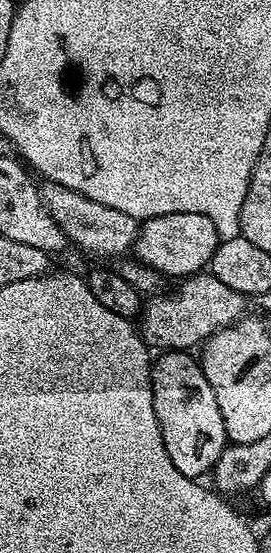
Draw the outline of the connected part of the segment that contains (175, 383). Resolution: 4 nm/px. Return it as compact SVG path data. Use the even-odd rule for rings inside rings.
M167 350L160 356L151 366L151 389L165 450L181 474L206 477L229 443L217 398L213 398L213 386L205 378L202 363L196 357L194 360L190 351Z

